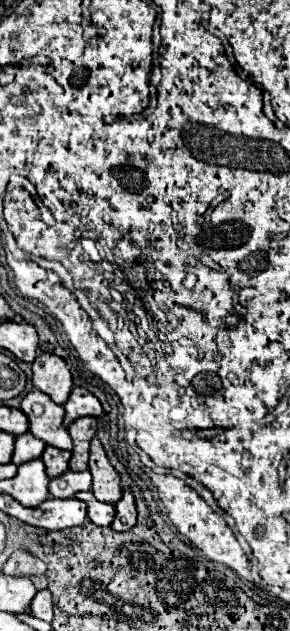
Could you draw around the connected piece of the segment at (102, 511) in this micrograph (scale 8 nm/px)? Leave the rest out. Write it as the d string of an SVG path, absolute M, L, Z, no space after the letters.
M82 491L82 493L76 493L76 499L84 501L88 505L88 519L100 527L106 527L112 523L114 519L114 505L110 503L100 503L92 491Z

